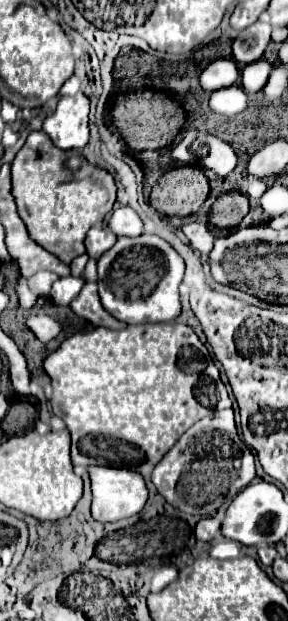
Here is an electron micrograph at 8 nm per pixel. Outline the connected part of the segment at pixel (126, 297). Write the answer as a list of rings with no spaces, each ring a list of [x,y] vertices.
[[[143,233],[139,237],[119,237],[97,261],[97,285],[101,305],[119,321],[137,323],[167,323],[181,313],[179,283],[185,273],[181,255],[161,237]]]

